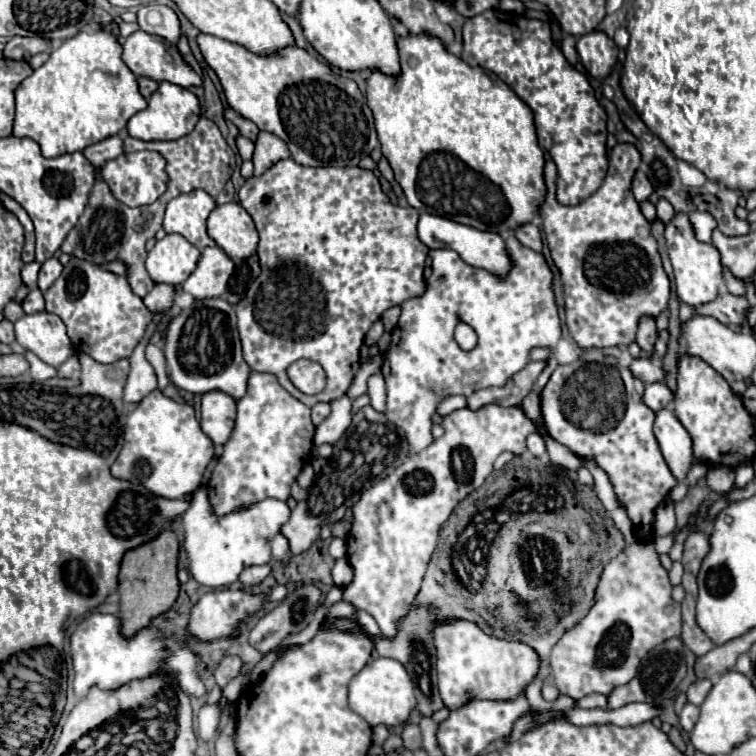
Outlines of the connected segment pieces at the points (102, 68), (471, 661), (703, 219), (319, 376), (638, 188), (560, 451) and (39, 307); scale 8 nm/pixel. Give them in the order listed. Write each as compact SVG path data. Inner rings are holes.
M97 30L79 32L75 38L65 40L59 48L55 48L49 60L17 86L15 106L13 136L33 138L41 146L45 158L55 158L65 152L81 152L87 146L117 134L125 128L131 116L145 110L147 102L139 94L135 74L121 60L121 44L107 30Z
M441 620L433 626L433 644L437 650L437 672L439 672L439 692L449 710L457 710L457 706L465 706L469 698L489 698L493 702L509 702L509 698L517 698L539 674L541 658L539 654L523 644L523 642L503 642L495 636L487 636L475 622L469 620Z
M691 212L689 214L689 220L691 220L691 226L693 226L693 232L695 232L695 238L699 242L711 242L711 232L715 228L715 220L711 214L707 212Z
M299 360L299 362L293 362L289 368L287 368L287 376L291 378L291 382L307 392L307 394L317 394L325 388L325 372L323 368L313 362L313 360Z
M639 170L633 178L633 196L637 202L645 202L649 200L649 196L653 194L653 188L651 188L651 182L647 180L647 176Z
M543 434L543 440L547 446L547 456L549 456L551 464L561 466L565 470L573 470L573 472L577 472L581 466L585 466L583 458L577 458L577 454L573 454L567 446L561 446L561 442L553 440L549 434Z
M39 288L29 292L29 296L23 302L23 310L25 310L25 314L35 314L35 312L45 310L45 300L43 300L43 294L41 294Z

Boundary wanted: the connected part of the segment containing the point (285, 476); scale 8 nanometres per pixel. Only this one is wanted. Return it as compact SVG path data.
M251 372L247 394L237 400L235 430L225 444L225 452L217 460L207 486L211 508L217 514L229 514L265 498L287 500L291 482L311 460L313 432L311 408L293 398L273 374Z

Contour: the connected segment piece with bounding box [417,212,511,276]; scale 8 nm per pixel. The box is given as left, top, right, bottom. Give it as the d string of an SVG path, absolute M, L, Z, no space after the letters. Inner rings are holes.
M423 212L419 216L419 240L423 244L427 244L429 248L449 248L449 250L455 250L467 264L471 266L477 266L477 268L485 268L497 276L505 276L511 268L511 260L507 256L507 250L505 250L505 242L499 234L493 234L493 232L481 232L481 230L475 230L471 226L463 226L463 224L457 224L453 220L447 220L447 218L441 218L441 216L433 216L433 214L427 214Z

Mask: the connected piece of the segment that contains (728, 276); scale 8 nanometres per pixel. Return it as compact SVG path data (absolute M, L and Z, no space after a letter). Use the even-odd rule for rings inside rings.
M725 268L725 284L727 284L727 290L731 294L737 294L737 296L743 296L745 294L745 282L737 276L733 276L733 272L729 268Z

